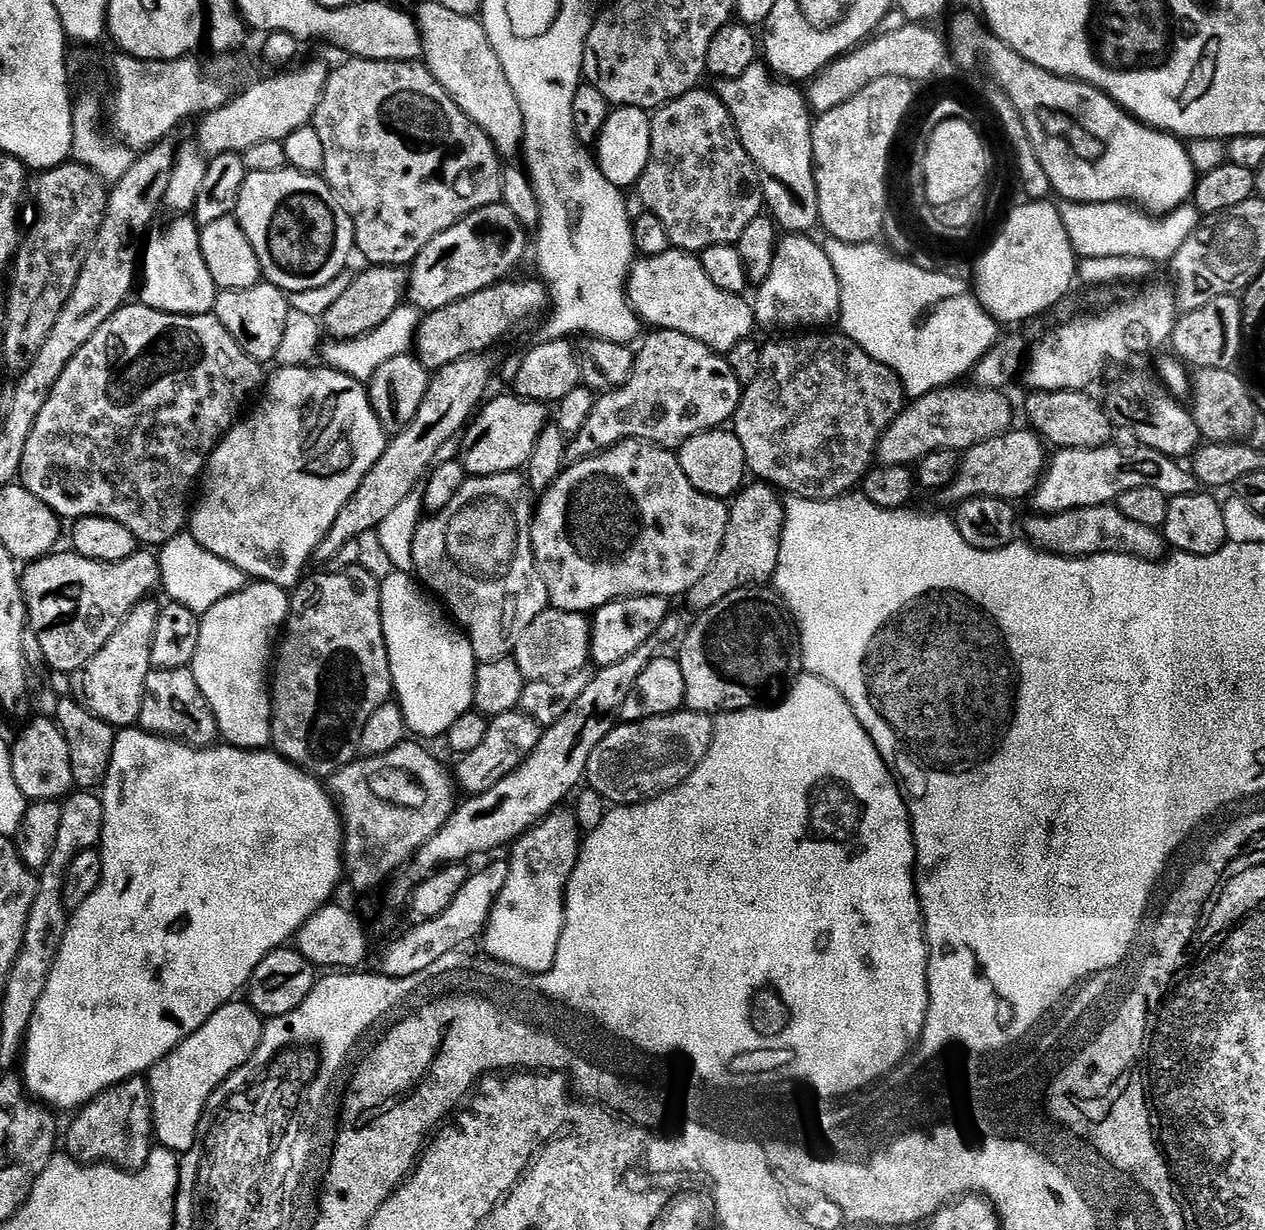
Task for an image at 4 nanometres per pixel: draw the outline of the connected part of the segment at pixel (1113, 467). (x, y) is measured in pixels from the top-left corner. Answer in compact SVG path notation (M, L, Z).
M1117 446L1078 450L1062 448L1056 457L1047 461L1044 477L1030 497L1035 511L1043 515L1058 515L1059 512L1078 510L1084 507L1111 505L1128 490L1138 487L1156 487L1165 496L1190 495L1197 491L1196 475L1191 467L1184 468L1179 459L1162 454L1153 448L1135 446L1123 452Z

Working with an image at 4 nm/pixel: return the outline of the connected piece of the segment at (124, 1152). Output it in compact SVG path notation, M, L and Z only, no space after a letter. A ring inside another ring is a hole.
M143 1075L132 1076L129 1080L123 1080L121 1084L116 1084L112 1088L107 1088L105 1092L102 1094L98 1094L97 1096L89 1102L89 1104L85 1104L83 1108L79 1109L75 1113L76 1116L72 1120L72 1125L68 1128L68 1133L63 1133L62 1136L62 1144L64 1144L68 1149L66 1149L67 1155L72 1159L76 1160L80 1164L112 1164L115 1168L125 1168L126 1170L138 1170L142 1167L142 1165L146 1162L146 1158L150 1158L150 1154L152 1153L154 1147L154 1133L152 1130L152 1095L150 1094L150 1090L148 1089L148 1081L145 1079Z

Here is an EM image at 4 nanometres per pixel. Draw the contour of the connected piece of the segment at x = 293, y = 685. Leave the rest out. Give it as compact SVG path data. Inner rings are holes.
M362 567L347 568L340 573L320 570L317 576L301 579L291 593L288 622L282 629L282 639L274 656L274 671L270 676L271 747L284 759L317 778L331 778L339 768L357 759L362 730L366 730L370 714L394 696L382 626L380 580Z

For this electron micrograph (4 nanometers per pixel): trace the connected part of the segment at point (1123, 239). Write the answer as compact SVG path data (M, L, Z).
M1060 200L1058 207L1062 226L1066 226L1072 249L1080 258L1146 258L1168 262L1182 250L1182 242L1186 242L1202 224L1202 213L1192 202L1160 215L1149 215L1131 202L1079 204L1073 200Z

